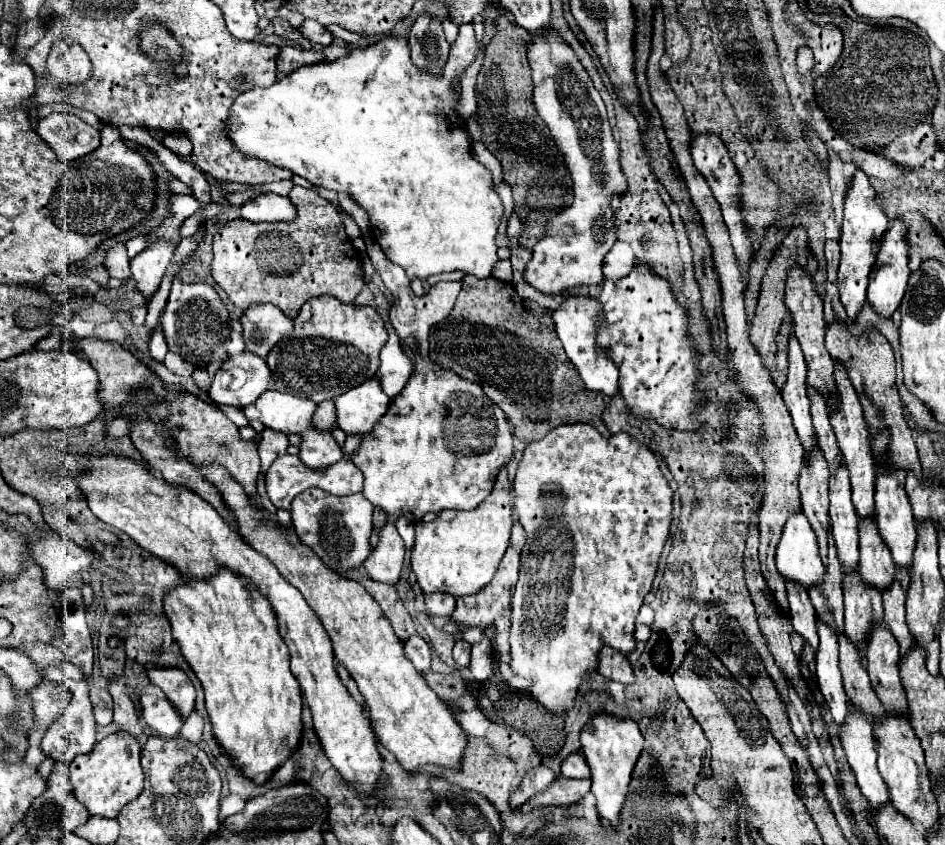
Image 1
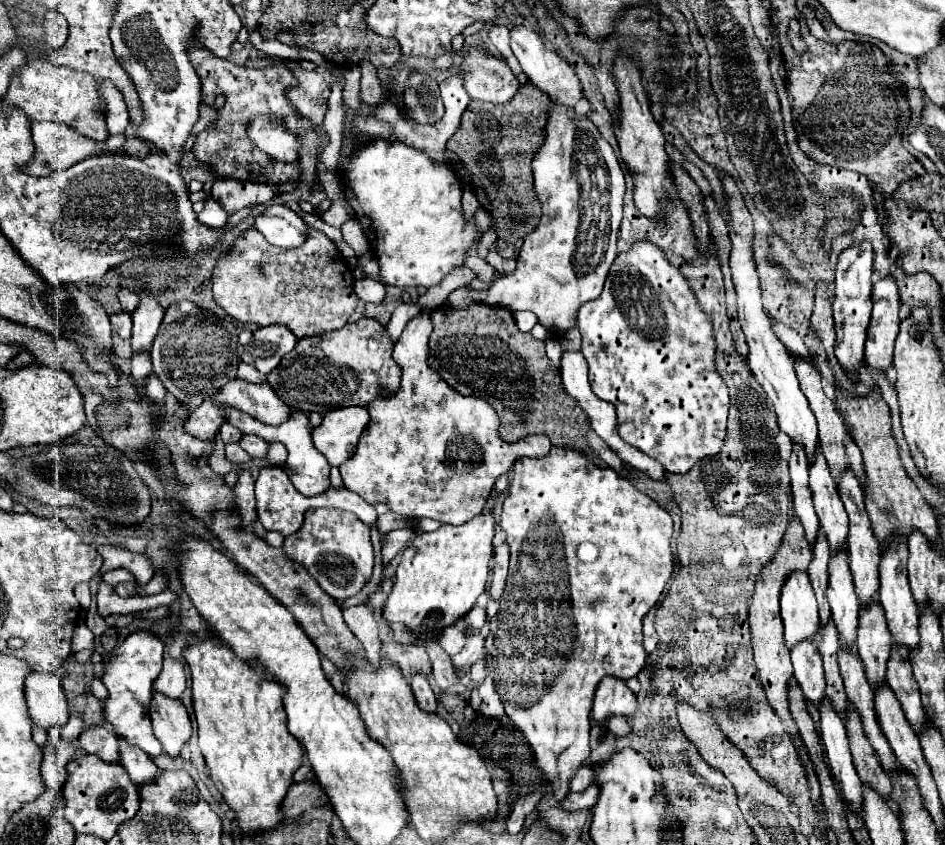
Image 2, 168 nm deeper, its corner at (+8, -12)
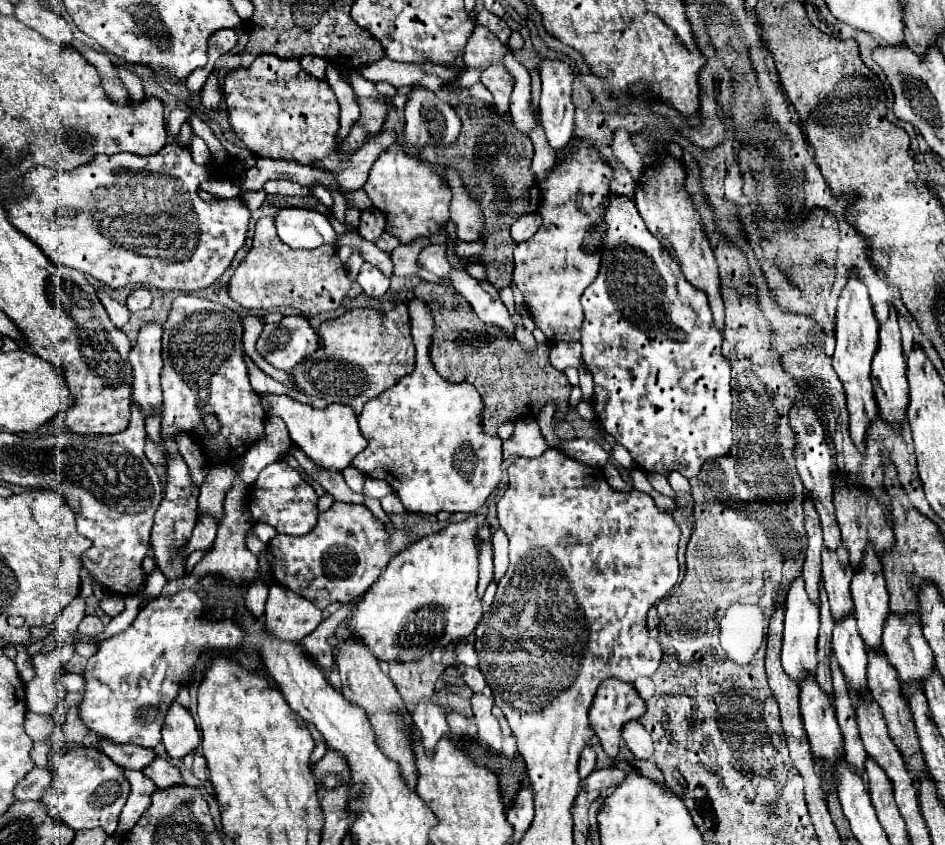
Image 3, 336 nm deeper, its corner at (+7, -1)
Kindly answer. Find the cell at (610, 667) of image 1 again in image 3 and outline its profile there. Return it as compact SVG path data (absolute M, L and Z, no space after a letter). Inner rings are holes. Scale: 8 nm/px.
M606 679L598 691L596 691L596 697L590 705L590 727L594 731L594 735L600 739L602 743L602 749L606 751L608 757L616 757L618 751L620 751L620 743L622 743L622 727L628 723L628 721L634 721L634 719L640 719L642 715L646 713L646 705L644 701L640 699L638 691L634 689L634 685L630 683L624 683L624 681L618 681L618 679Z

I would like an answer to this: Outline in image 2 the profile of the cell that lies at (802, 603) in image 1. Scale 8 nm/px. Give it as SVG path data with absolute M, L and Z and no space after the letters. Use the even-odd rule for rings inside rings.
M799 642L799 646L793 646L791 662L795 668L797 684L801 686L805 698L813 704L819 704L825 696L825 676L823 676L823 664L815 650L815 644Z

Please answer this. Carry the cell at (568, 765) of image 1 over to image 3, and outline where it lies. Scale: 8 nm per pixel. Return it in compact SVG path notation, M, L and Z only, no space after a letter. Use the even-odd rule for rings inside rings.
M586 747L582 753L580 753L580 763L578 763L578 773L582 779L586 779L592 771L594 771L594 765L596 765L596 753Z

